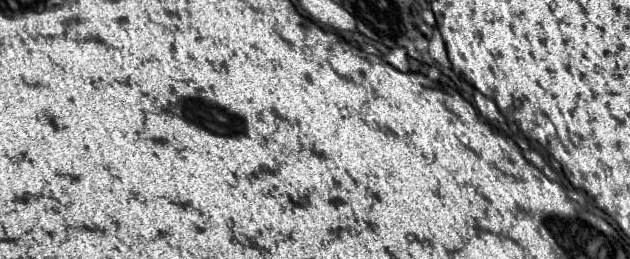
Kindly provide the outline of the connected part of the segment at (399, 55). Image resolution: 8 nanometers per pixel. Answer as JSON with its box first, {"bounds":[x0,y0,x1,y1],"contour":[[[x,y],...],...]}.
{"bounds":[385,46,409,72],"contour":[[[401,46],[393,48],[393,50],[391,50],[391,52],[385,56],[385,62],[389,62],[393,68],[397,68],[397,70],[401,70],[401,72],[409,72],[407,52],[405,52]]]}

